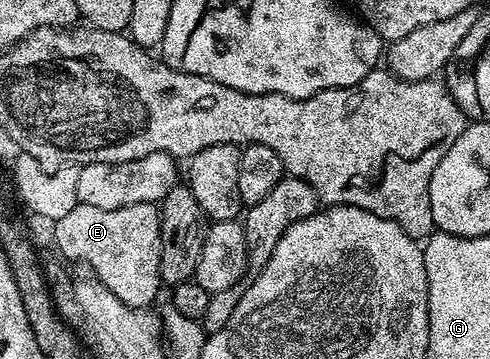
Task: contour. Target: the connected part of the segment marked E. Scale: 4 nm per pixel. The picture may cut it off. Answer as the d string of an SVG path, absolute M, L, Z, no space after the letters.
M140 202L136 206L120 206L120 210L100 210L100 206L77 203L68 214L53 221L54 244L66 260L79 260L91 268L93 275L120 302L133 308L150 308L163 287L160 274L160 250L162 249L162 214L158 204Z

